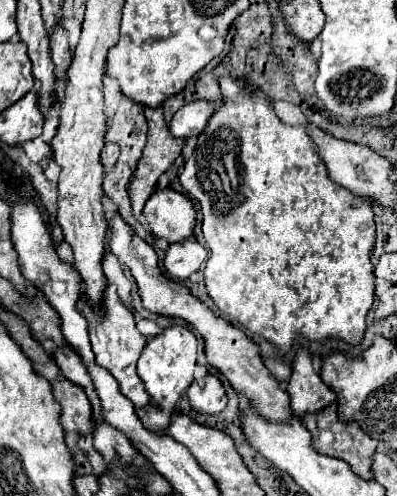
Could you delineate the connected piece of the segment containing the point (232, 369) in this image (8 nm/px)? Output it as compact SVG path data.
M114 214L114 218L110 220L110 228L112 228L110 250L118 256L118 260L126 268L130 268L130 272L138 284L138 292L140 292L140 298L144 302L144 308L148 308L150 312L162 314L162 316L186 320L204 340L204 354L206 354L208 364L218 368L230 380L230 384L236 392L244 392L248 396L248 400L252 404L256 404L256 408L266 418L286 422L290 418L290 406L288 406L290 400L288 400L286 392L280 390L276 378L272 378L272 374L264 366L258 346L240 328L236 328L228 320L216 316L208 306L204 306L196 296L192 296L192 292L184 284L178 284L176 280L166 278L158 268L158 256L156 256L154 248L150 244L146 244L120 218L120 214Z

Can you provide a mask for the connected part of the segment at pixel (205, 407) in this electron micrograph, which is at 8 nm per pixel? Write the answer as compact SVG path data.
M208 374L204 382L192 382L186 396L192 410L200 414L210 414L210 416L220 414L228 402L222 382L212 374Z

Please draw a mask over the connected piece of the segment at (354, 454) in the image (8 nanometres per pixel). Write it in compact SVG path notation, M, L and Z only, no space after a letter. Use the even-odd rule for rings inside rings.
M328 406L324 410L318 410L318 412L312 412L312 414L306 414L304 418L304 424L306 428L312 432L312 444L314 448L328 456L336 456L336 458L342 458L350 464L350 468L362 476L362 478L372 478L372 472L370 472L370 456L372 452L376 450L376 440L370 438L356 422L342 422L338 420L336 416L336 408Z

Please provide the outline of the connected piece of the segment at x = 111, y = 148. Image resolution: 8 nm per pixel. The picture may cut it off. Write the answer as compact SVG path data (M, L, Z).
M108 142L108 144L104 146L104 150L102 150L102 164L104 164L104 168L112 166L112 164L118 160L118 156L120 156L118 146L116 146L114 142Z

